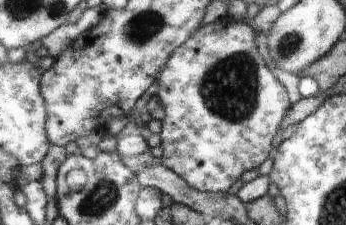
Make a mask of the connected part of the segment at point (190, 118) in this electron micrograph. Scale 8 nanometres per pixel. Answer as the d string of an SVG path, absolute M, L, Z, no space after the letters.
M228 16L201 27L193 38L182 43L163 66L158 79L159 94L163 100L164 114L161 165L174 171L187 185L202 192L227 194L241 175L269 157L271 141L281 125L291 101L285 87L269 71L267 63L257 51L256 31L245 21L235 21Z

